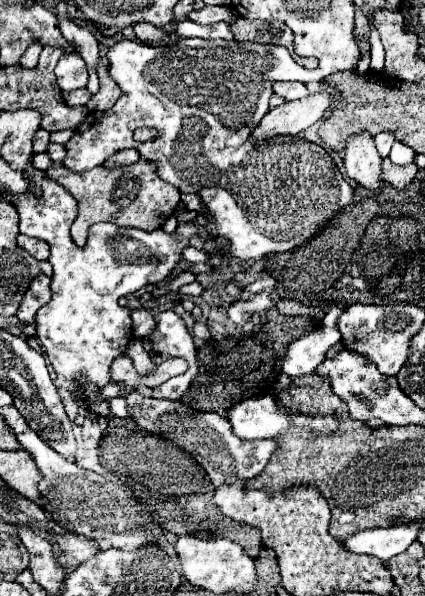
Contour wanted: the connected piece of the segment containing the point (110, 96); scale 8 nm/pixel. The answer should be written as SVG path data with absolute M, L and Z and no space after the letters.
M98 64L96 68L98 78L100 78L100 90L98 90L98 102L88 102L88 110L90 112L104 112L108 108L112 108L116 104L116 100L120 98L120 88L118 84L108 76L108 68L106 64Z

